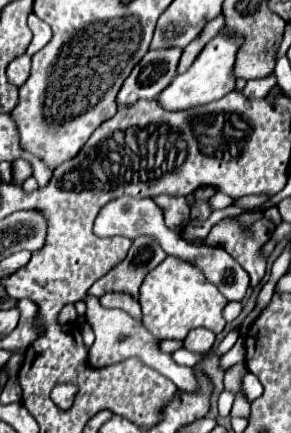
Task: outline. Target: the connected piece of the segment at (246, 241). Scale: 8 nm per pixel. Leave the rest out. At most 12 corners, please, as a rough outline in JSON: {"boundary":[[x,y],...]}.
{"boundary":[[269,219],[213,225],[205,243],[225,250],[255,287],[266,272],[261,249],[275,225]]}

